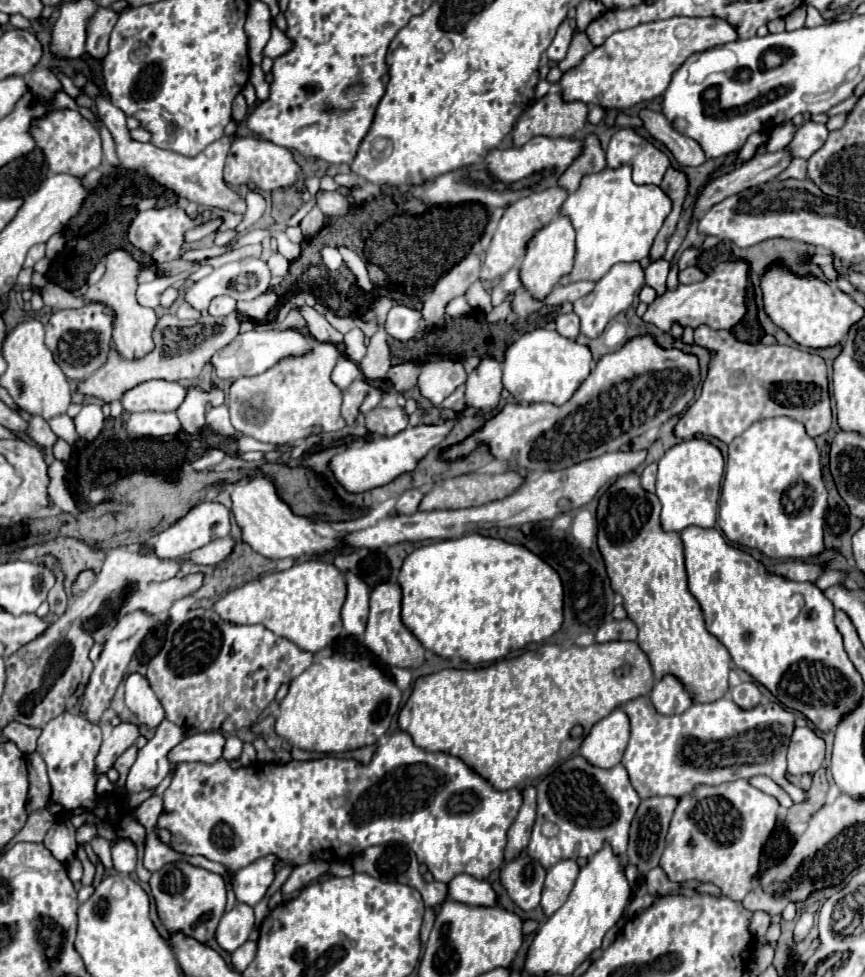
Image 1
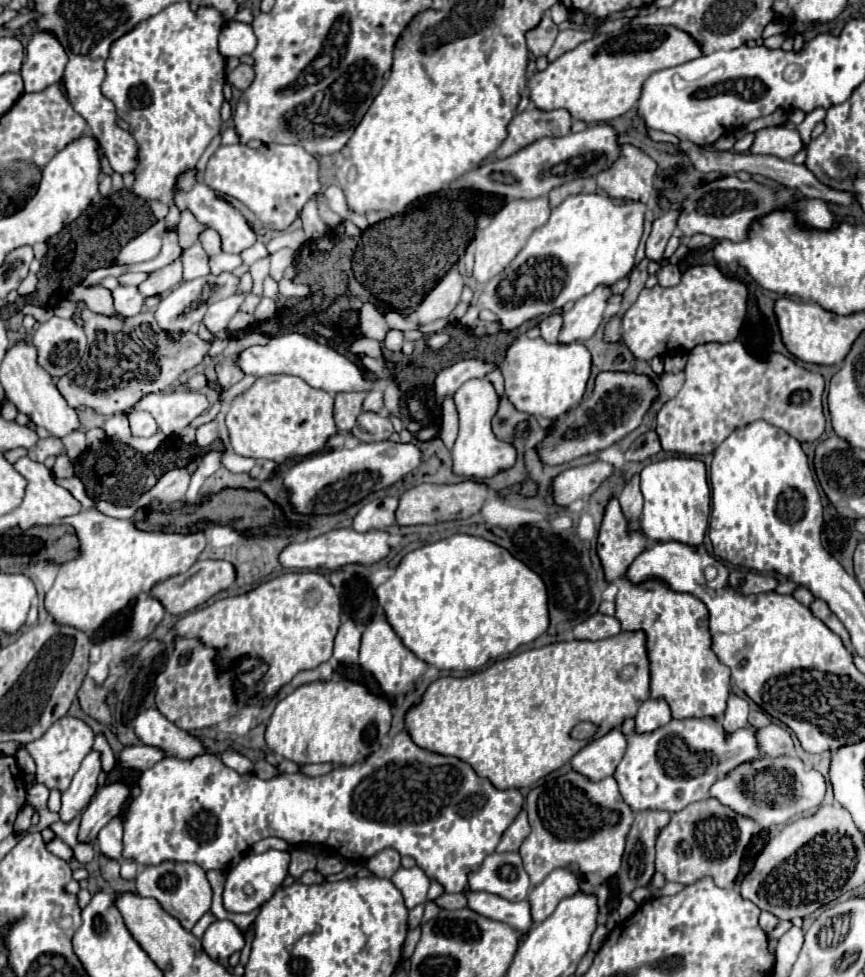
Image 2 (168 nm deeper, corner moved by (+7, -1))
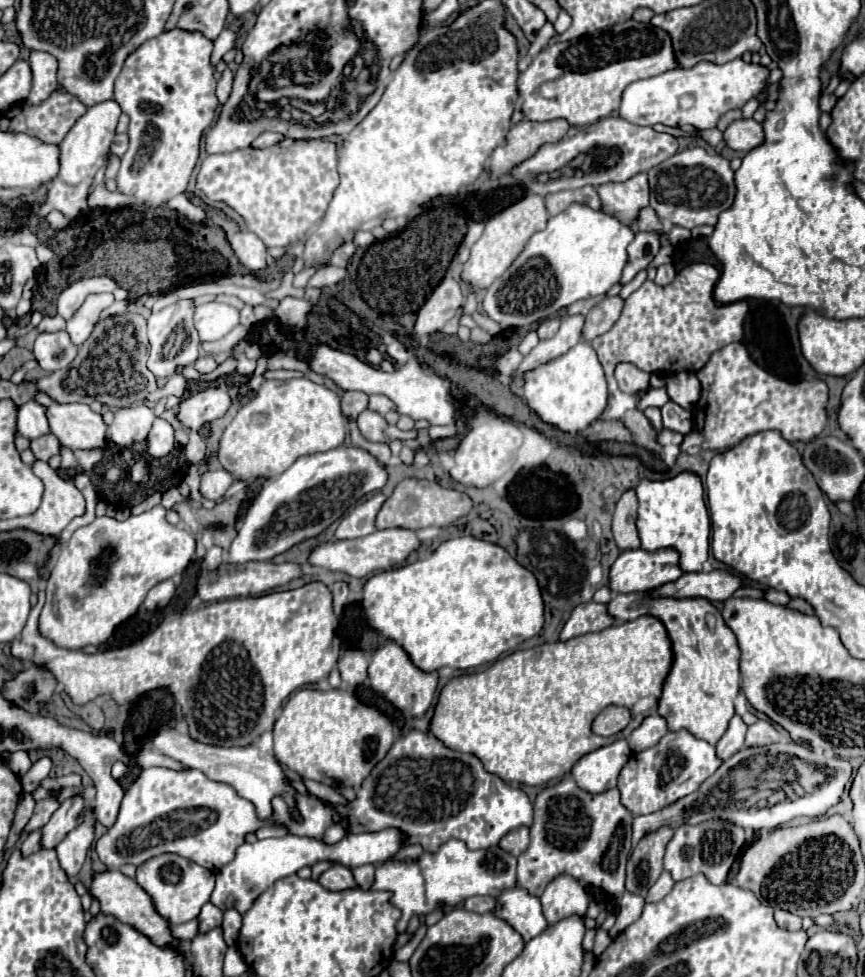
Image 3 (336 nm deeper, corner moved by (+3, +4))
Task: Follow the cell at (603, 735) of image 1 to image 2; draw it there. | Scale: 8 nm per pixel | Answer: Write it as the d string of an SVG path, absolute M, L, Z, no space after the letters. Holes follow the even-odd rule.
M613 729L601 739L591 741L585 749L581 749L573 759L573 771L585 775L589 781L601 781L615 773L617 763L623 759L627 747L627 739L619 729Z

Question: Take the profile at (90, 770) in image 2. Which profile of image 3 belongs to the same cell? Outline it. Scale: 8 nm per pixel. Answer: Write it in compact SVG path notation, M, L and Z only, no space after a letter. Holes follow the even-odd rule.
M75 794L75 796L67 798L55 810L51 820L41 828L41 832L43 832L43 840L41 840L43 848L55 848L61 842L61 838L65 838L65 834L71 832L77 826L79 816L85 810L85 806L87 806L87 802L85 802L85 798L81 794Z

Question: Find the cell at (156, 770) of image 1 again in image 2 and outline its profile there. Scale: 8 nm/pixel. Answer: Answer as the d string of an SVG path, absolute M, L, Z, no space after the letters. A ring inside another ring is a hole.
M111 783L107 787L101 787L93 795L87 809L81 813L77 841L95 845L95 841L97 841L95 837L97 837L99 829L103 825L107 825L109 819L113 819L115 815L121 813L121 807L127 801L129 793L131 793L131 789L125 783Z

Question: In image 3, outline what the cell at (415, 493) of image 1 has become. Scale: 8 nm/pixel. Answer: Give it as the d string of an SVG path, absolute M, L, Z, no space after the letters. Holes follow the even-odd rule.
M375 492L373 496L369 496L365 502L357 504L339 524L335 538L339 540L351 540L351 538L361 538L365 534L375 532L375 518L381 510L381 506L385 504L385 494L383 492Z

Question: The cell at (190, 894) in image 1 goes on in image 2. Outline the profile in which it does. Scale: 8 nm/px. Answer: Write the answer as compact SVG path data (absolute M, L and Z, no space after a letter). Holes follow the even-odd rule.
M163 861L159 865L143 867L135 879L137 893L141 897L153 897L159 901L159 905L173 917L179 919L179 923L185 929L191 929L209 909L211 909L211 885L205 877L205 871L197 867L195 863L173 863Z

